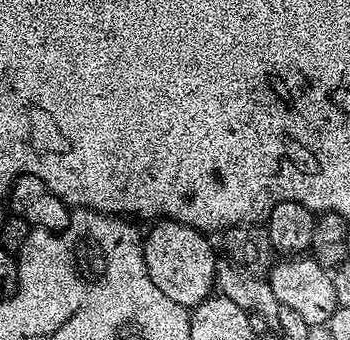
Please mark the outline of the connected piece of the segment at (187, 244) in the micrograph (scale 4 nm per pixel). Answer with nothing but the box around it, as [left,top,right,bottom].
[142,219,220,310]

